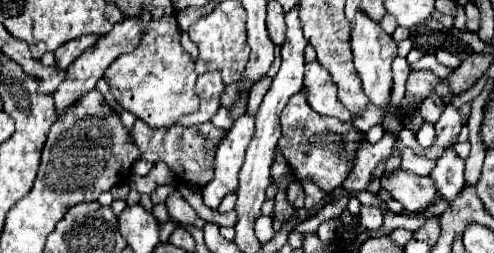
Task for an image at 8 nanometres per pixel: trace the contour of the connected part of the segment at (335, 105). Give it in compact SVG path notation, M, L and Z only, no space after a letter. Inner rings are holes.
M306 63L306 75L304 75L304 89L306 89L306 101L308 105L320 113L320 115L330 115L338 117L340 121L350 121L350 113L342 109L342 103L336 97L334 83L330 81L330 73L314 63Z

